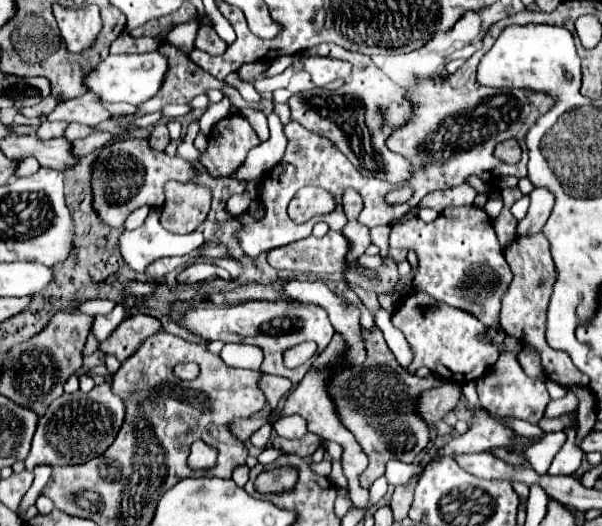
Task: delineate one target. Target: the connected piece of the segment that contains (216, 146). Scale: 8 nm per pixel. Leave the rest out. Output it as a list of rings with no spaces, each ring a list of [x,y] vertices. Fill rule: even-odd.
[[[242,115],[224,117],[208,137],[208,149],[200,163],[212,177],[230,177],[244,165],[248,151],[260,143],[256,131]]]

